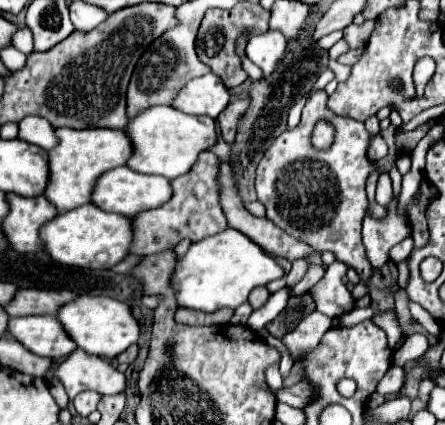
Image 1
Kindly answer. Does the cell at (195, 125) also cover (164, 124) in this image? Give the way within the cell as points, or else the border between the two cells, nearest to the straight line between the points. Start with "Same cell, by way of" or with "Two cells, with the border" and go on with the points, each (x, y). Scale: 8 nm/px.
Same cell, by way of (180, 127)

